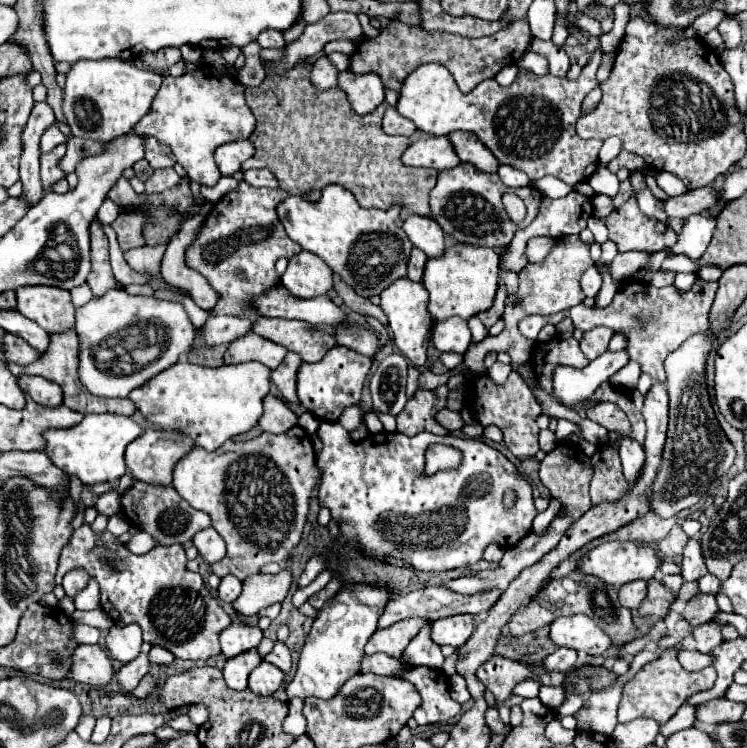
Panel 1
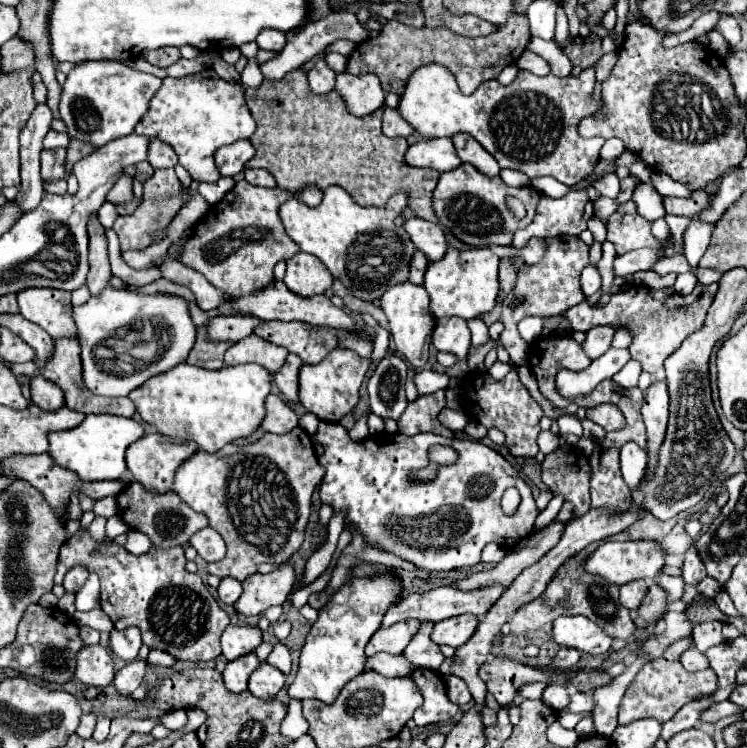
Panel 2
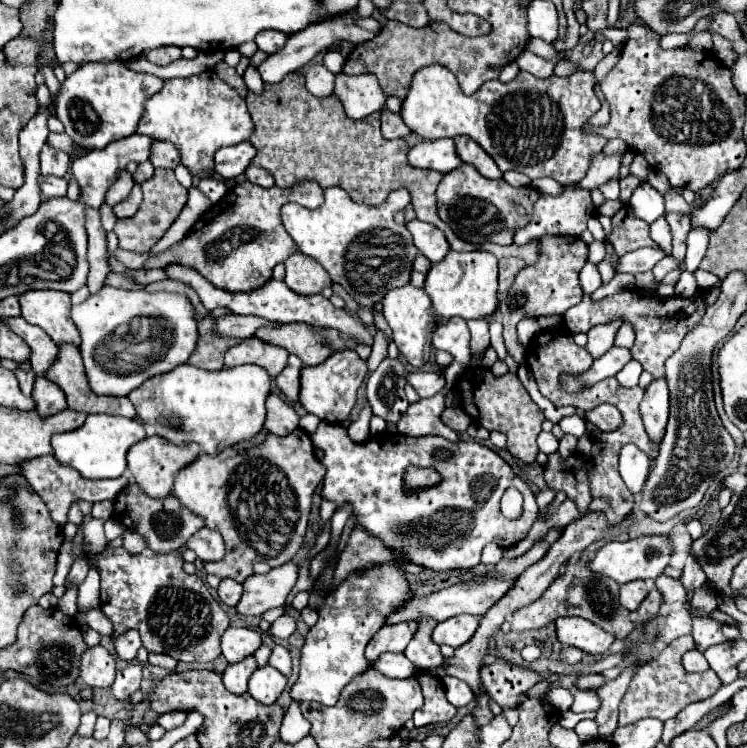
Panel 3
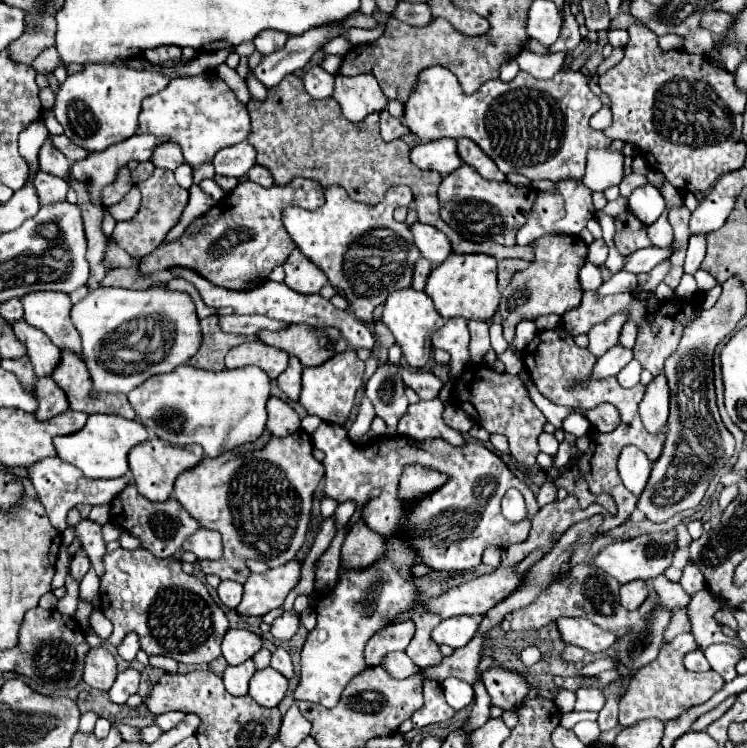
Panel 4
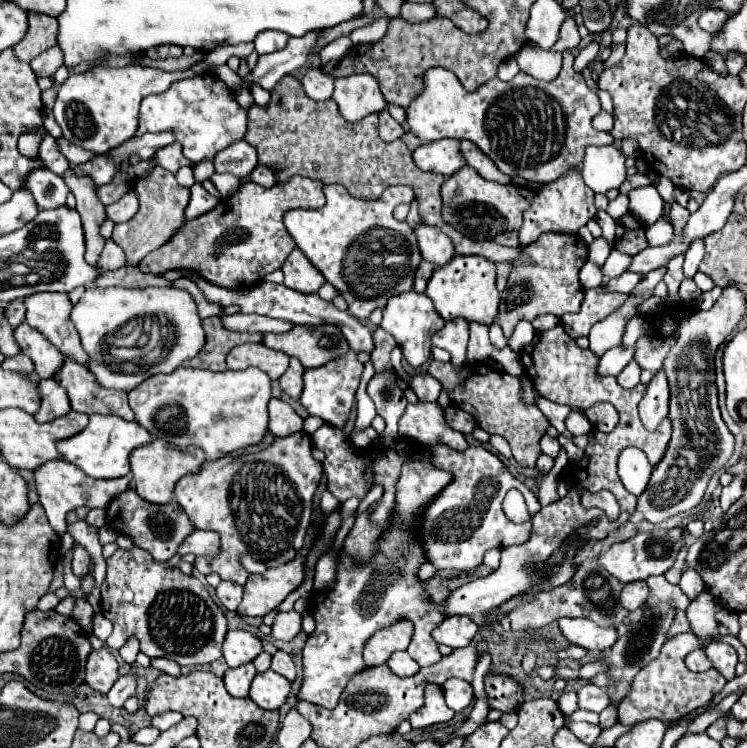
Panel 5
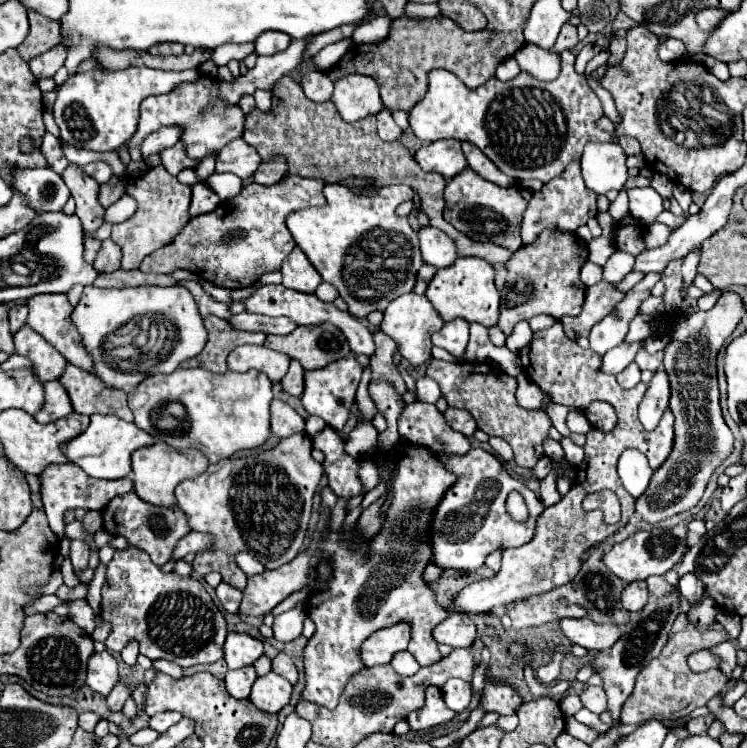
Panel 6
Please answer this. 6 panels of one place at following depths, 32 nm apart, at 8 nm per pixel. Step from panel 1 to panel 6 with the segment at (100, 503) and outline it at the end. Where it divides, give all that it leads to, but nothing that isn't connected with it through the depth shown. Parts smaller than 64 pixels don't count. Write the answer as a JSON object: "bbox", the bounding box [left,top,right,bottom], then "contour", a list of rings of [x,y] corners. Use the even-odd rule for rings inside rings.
{"bbox":[82,510,102,536],"contour":[[[96,510],[86,512],[86,516],[82,518],[82,526],[84,526],[84,530],[86,530],[90,536],[94,536],[94,534],[102,528],[102,514],[96,512]]]}

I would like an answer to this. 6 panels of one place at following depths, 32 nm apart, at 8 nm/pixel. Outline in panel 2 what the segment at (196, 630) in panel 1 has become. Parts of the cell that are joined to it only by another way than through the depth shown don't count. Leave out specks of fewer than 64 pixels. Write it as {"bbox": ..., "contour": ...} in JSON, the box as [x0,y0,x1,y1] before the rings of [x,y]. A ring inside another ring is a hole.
{"bbox":[54,530,230,662],"contour":[[[80,530],[70,540],[66,540],[66,544],[60,548],[58,572],[54,576],[54,584],[62,584],[66,572],[74,564],[84,564],[90,572],[96,572],[100,576],[100,582],[102,582],[102,602],[100,604],[102,604],[102,610],[114,622],[116,630],[136,626],[142,632],[142,642],[150,650],[164,650],[164,652],[172,654],[176,660],[208,662],[208,660],[214,660],[216,656],[220,656],[220,636],[226,630],[226,626],[230,624],[230,618],[218,606],[218,602],[212,598],[212,594],[204,586],[202,578],[198,574],[188,574],[184,570],[186,558],[184,558],[184,550],[180,546],[170,548],[170,550],[154,550],[152,548],[146,554],[134,556],[126,548],[116,546],[112,540],[106,540],[104,544],[94,546],[92,538],[84,530]]]}

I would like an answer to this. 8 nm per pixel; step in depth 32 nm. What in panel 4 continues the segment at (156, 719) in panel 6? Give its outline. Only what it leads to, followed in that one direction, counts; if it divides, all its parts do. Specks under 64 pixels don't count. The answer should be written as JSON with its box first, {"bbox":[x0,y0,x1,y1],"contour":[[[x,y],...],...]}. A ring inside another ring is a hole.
{"bbox":[154,712,184,730],"contour":[[[166,712],[166,714],[162,714],[162,716],[156,716],[154,718],[154,724],[158,726],[158,728],[162,728],[162,730],[170,730],[170,728],[174,728],[176,724],[180,724],[184,720],[184,714],[182,712]]]}

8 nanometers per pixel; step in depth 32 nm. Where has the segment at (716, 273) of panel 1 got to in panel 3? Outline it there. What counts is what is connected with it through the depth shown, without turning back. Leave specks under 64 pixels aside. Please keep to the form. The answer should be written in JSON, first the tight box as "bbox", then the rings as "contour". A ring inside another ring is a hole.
{"bbox":[694,270,720,290],"contour":[[[696,270],[694,276],[696,276],[696,282],[698,282],[698,288],[704,288],[704,290],[710,290],[712,286],[716,286],[720,282],[714,274],[710,274],[706,270]]]}

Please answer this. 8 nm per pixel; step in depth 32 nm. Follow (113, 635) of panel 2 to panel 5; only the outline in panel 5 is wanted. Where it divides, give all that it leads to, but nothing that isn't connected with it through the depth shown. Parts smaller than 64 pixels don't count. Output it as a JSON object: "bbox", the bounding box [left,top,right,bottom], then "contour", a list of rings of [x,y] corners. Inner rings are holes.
{"bbox":[120,638,138,664],"contour":[[[130,638],[130,640],[120,648],[120,656],[122,656],[124,662],[134,664],[134,662],[136,662],[136,654],[138,654],[138,640],[136,640],[136,638]]]}

